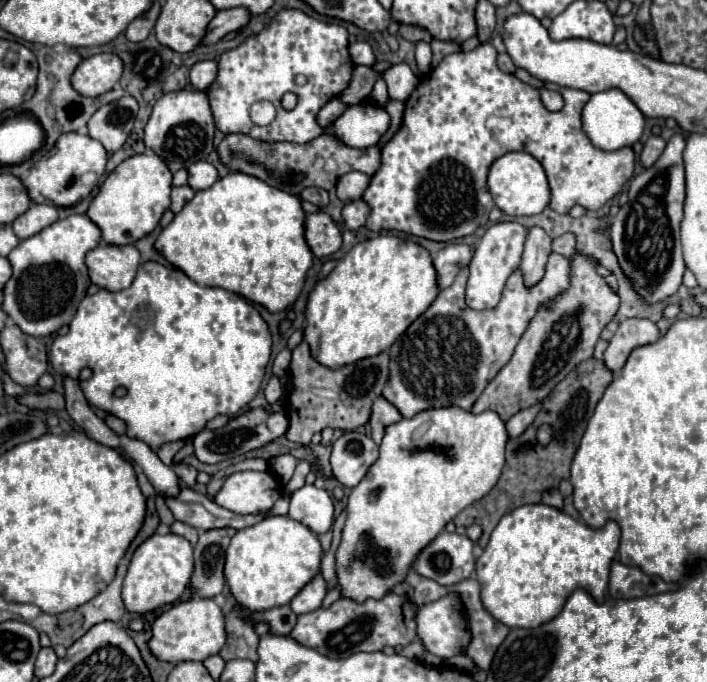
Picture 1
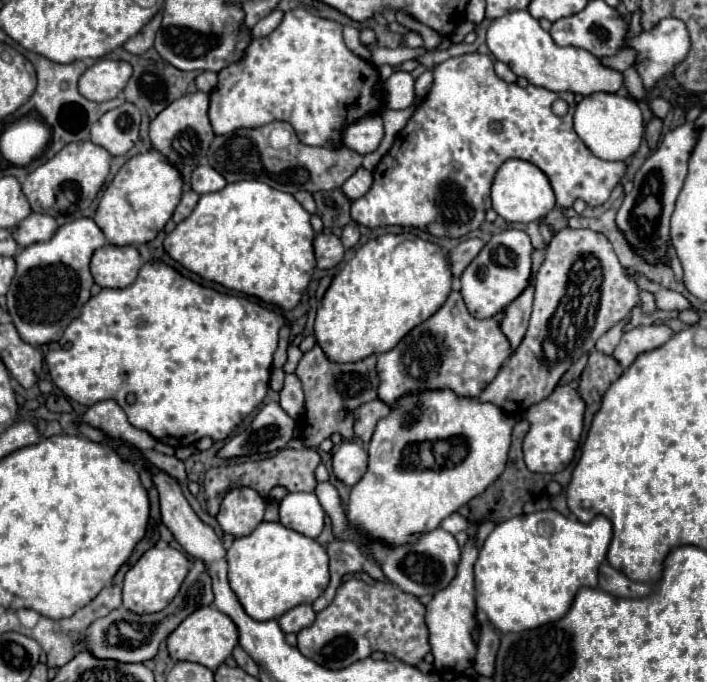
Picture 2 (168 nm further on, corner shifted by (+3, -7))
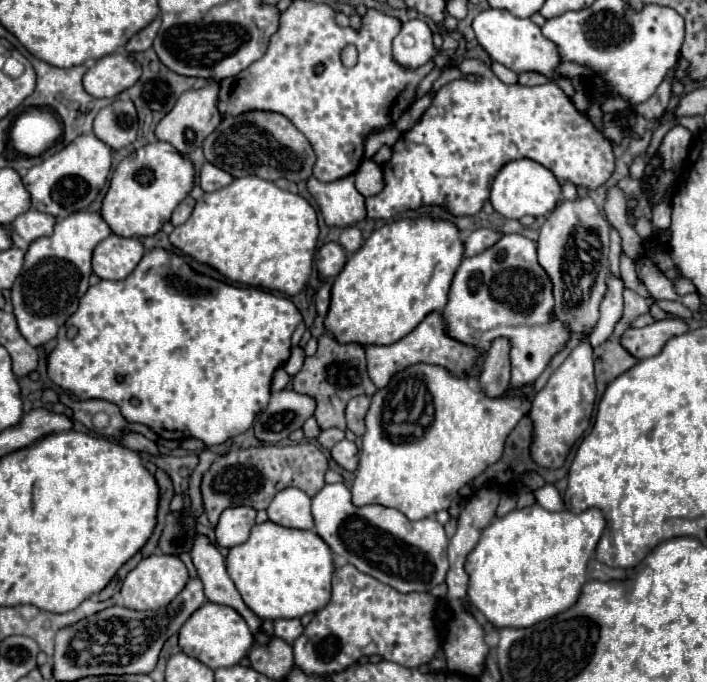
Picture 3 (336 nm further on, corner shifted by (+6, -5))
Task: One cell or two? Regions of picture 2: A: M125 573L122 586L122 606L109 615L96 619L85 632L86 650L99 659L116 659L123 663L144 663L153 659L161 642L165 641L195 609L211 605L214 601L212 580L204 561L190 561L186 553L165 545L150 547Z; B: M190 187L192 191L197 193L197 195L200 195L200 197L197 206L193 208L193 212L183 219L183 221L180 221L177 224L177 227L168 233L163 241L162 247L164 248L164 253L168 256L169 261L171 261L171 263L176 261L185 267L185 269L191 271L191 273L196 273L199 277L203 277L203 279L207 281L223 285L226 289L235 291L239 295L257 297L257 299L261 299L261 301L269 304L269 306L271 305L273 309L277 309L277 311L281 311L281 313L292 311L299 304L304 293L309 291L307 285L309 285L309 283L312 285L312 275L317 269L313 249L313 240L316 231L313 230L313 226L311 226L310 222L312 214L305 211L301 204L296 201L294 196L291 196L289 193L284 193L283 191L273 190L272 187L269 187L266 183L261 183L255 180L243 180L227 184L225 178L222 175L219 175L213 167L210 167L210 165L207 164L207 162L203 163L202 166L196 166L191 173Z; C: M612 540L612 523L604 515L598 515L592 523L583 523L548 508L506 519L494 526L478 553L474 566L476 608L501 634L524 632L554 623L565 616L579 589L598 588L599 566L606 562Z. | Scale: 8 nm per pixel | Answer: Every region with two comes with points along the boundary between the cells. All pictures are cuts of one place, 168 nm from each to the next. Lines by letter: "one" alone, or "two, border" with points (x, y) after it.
A: two, border (191, 561), (177, 592), (161, 610), (133, 613), (121, 606)
B: two, border (227, 185), (218, 190), (200, 195)
C: one

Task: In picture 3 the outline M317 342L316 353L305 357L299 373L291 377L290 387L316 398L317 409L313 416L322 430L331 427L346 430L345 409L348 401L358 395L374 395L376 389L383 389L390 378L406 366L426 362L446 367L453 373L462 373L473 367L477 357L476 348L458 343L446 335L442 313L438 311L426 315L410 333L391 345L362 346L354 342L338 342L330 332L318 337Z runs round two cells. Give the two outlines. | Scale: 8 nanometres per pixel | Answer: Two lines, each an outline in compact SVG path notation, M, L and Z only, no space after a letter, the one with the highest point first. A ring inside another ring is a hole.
M438 311L426 315L418 326L415 326L410 333L407 333L399 341L391 343L391 345L365 345L364 352L367 373L369 373L370 380L373 381L377 389L383 389L383 386L388 385L390 378L395 373L415 363L426 362L431 365L446 367L453 373L462 373L473 367L474 360L477 357L476 348L458 343L458 341L454 341L454 339L446 335L442 313Z
M330 332L318 337L317 342L316 353L314 356L305 357L299 373L291 377L290 387L298 393L316 398L317 409L313 416L319 428L326 430L337 427L346 430L345 409L348 401L358 395L372 396L377 389L367 373L364 346L354 342L338 342Z

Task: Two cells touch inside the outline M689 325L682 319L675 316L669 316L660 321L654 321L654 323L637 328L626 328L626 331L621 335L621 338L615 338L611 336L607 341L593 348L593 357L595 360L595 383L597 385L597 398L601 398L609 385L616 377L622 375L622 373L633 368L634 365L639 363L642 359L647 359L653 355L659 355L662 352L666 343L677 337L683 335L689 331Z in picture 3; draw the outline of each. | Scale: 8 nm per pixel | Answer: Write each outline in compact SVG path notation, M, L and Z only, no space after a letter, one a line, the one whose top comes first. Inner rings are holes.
M669 316L641 329L626 328L620 340L621 345L641 361L659 355L672 337L683 335L689 330L689 325L682 318Z
M611 336L607 341L593 348L593 357L595 360L595 383L598 399L604 394L607 385L640 361L637 357L631 355L621 345L621 340L615 338L615 336Z

